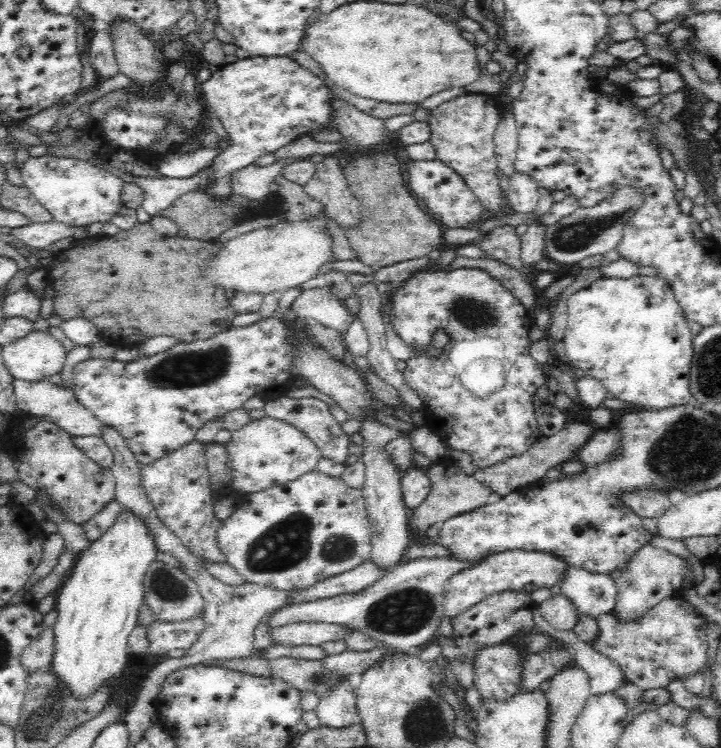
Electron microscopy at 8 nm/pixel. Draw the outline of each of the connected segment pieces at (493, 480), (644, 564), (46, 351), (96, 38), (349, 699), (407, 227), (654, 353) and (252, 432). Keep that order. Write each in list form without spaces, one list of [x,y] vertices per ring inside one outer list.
[[[566,423],[566,426],[560,432],[549,437],[542,437],[524,454],[506,458],[502,462],[496,462],[496,464],[489,467],[486,466],[486,468],[476,468],[472,475],[486,489],[490,489],[492,493],[494,492],[503,497],[512,491],[523,489],[534,485],[540,480],[545,480],[546,473],[551,468],[560,469],[563,462],[573,460],[580,448],[586,444],[586,441],[596,431],[596,428],[592,423]]]
[[[648,542],[630,556],[626,566],[608,572],[608,577],[616,585],[616,602],[610,613],[624,622],[642,618],[648,611],[654,610],[662,600],[679,594],[682,580],[690,574],[692,572],[686,561]]]
[[[34,330],[2,346],[9,374],[22,381],[39,382],[61,372],[67,350],[47,331]]]
[[[98,30],[89,41],[87,54],[99,79],[105,80],[119,74],[113,39],[110,30]]]
[[[347,680],[320,698],[315,714],[319,724],[326,728],[346,729],[352,724],[359,723],[356,697]]]
[[[374,151],[349,156],[345,162],[343,175],[350,192],[360,201],[362,213],[358,228],[346,231],[345,236],[360,262],[380,269],[396,262],[435,255],[442,242],[444,228],[416,205],[404,187],[398,159],[392,154]]]
[[[640,275],[623,280],[600,276],[568,298],[568,322],[559,348],[572,366],[598,380],[618,400],[644,409],[664,410],[694,402],[688,388],[692,336],[683,309],[661,278]]]
[[[272,417],[250,421],[240,430],[231,431],[230,442],[225,447],[232,469],[232,486],[244,494],[260,492],[317,470],[321,457],[318,447],[302,431]]]

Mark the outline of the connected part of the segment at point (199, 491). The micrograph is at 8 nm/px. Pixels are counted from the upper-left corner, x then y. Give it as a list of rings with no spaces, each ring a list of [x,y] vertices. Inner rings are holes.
[[[195,439],[181,446],[178,450],[167,454],[140,469],[142,484],[146,494],[156,508],[156,513],[190,552],[199,559],[202,556],[214,563],[224,563],[226,557],[220,553],[216,545],[216,530],[221,520],[214,516],[212,495],[208,489],[208,471],[206,471],[206,444]]]

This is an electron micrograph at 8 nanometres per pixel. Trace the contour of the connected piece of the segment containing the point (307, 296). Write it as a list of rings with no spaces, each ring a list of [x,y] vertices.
[[[327,287],[303,290],[292,304],[292,311],[297,318],[306,322],[320,323],[341,332],[344,332],[354,316]]]

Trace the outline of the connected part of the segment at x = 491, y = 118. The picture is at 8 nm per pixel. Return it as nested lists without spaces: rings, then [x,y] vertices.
[[[466,92],[451,101],[440,103],[430,109],[428,124],[431,130],[430,144],[434,146],[437,159],[453,168],[480,199],[491,218],[507,218],[512,215],[507,206],[508,196],[500,189],[497,173],[496,145],[494,135],[504,112],[500,94],[474,94]]]

